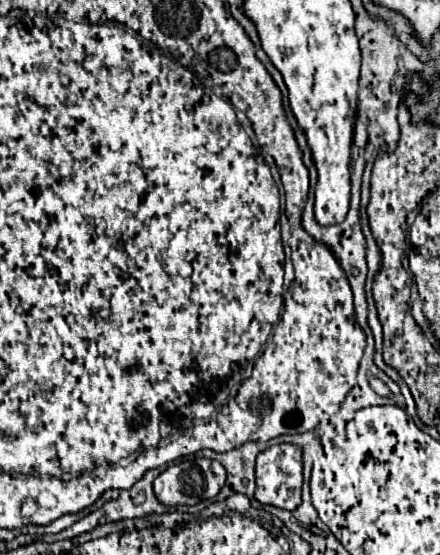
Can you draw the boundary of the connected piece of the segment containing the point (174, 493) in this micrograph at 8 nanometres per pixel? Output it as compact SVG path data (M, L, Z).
M194 458L166 468L154 480L154 494L166 506L192 506L202 500L214 498L220 492L224 482L226 482L226 470L222 468L220 462L210 458Z

